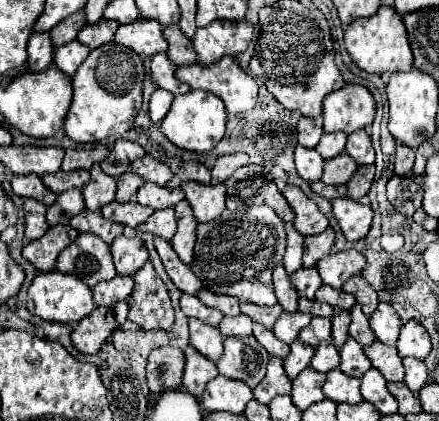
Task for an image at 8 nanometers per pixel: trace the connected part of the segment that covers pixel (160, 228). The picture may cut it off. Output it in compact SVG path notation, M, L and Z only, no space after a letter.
M166 208L166 210L158 210L154 212L144 224L138 226L138 232L150 232L154 236L160 236L164 240L170 242L170 238L176 232L176 218L174 218L174 210Z

